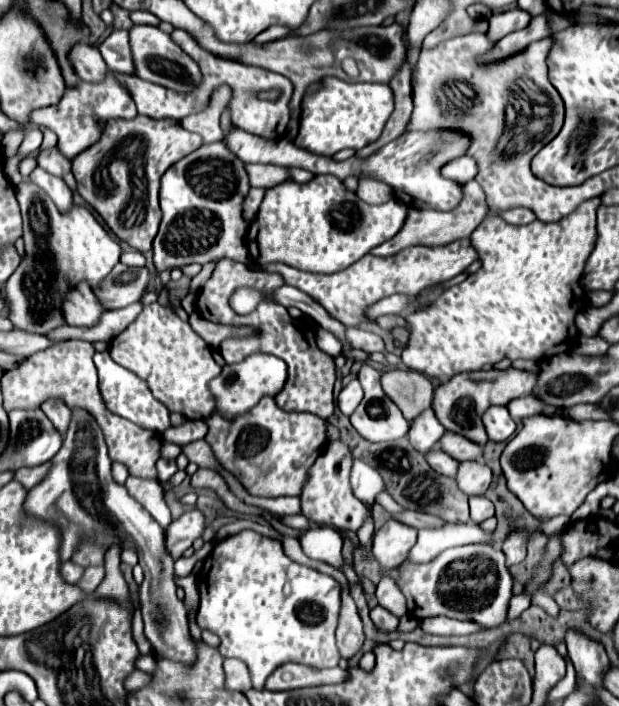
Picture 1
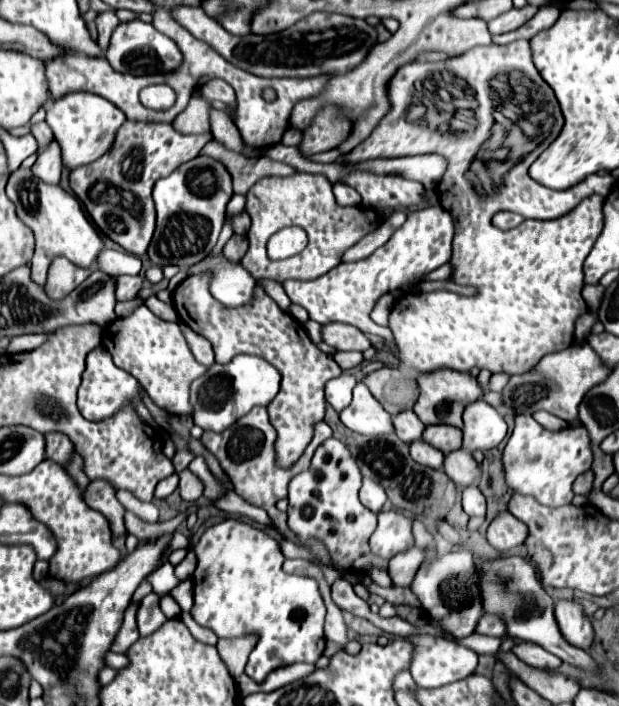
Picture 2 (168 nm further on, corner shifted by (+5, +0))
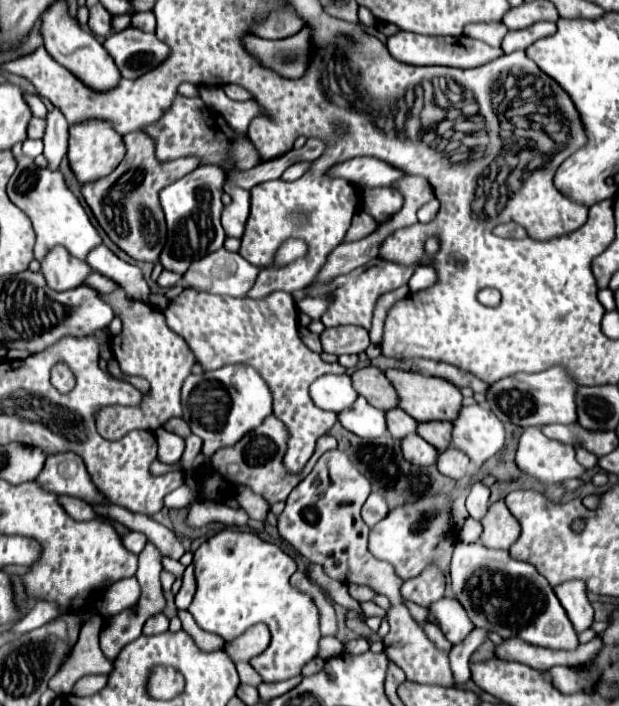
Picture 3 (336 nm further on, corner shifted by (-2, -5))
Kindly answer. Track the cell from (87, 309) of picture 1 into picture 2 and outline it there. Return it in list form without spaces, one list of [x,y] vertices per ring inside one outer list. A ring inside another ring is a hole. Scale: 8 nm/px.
[[[57,256],[49,266],[45,292],[49,298],[63,298],[75,286],[79,286],[87,276],[91,276],[91,272],[93,268],[81,268],[81,266],[75,266],[73,262],[67,262],[67,258]]]

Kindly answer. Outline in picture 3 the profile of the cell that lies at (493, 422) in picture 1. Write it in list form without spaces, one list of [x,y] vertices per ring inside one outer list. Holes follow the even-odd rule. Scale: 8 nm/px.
[[[480,405],[462,407],[452,425],[452,445],[470,457],[470,461],[476,465],[476,471],[486,459],[494,457],[504,447],[504,423],[490,409]]]

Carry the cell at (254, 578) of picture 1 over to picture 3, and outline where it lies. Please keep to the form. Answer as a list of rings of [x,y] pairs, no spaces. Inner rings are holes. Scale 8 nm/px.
[[[224,529],[204,541],[194,551],[196,595],[188,611],[196,623],[210,633],[232,641],[254,623],[266,623],[272,641],[268,649],[256,655],[250,665],[262,681],[284,681],[300,675],[302,667],[318,655],[320,611],[312,597],[290,585],[294,559],[278,545],[260,539],[250,531]]]

